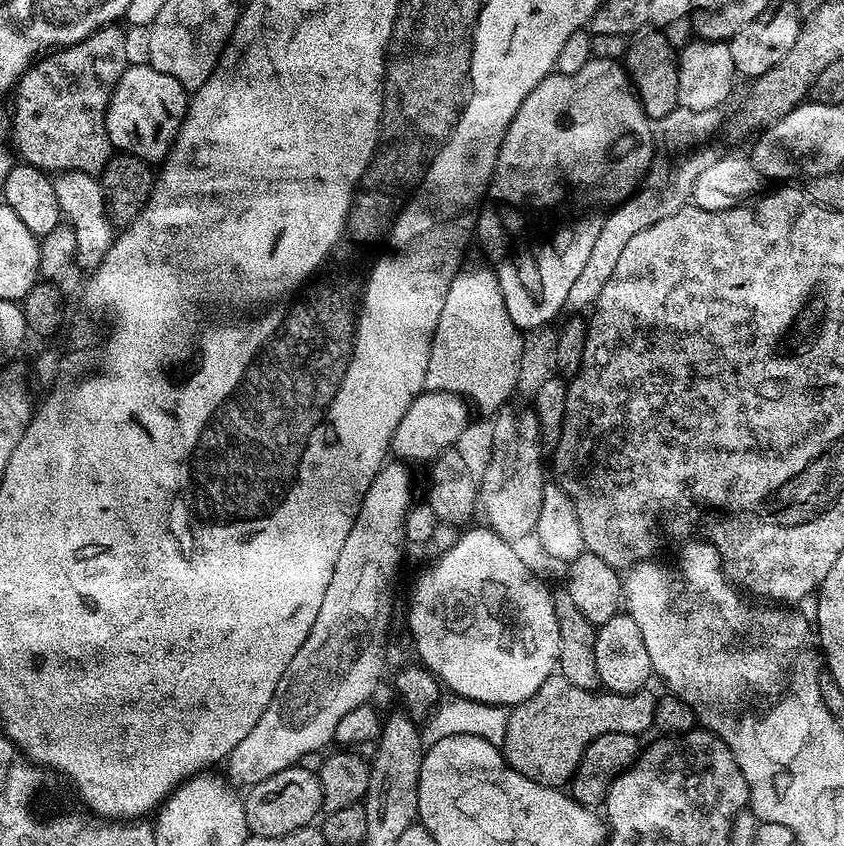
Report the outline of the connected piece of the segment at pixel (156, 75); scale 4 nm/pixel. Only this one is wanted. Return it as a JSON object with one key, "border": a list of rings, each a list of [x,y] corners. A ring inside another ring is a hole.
{"border":[[[147,62],[135,64],[123,69],[116,77],[116,86],[112,89],[112,97],[108,100],[106,110],[106,130],[116,152],[128,152],[131,156],[137,156],[139,160],[160,162],[176,142],[176,135],[180,133],[184,116],[188,112],[190,96],[180,83],[170,78],[170,74],[154,70]]]}

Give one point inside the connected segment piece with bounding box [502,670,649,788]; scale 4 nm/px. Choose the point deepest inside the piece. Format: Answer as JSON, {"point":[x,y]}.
{"point":[550,733]}

